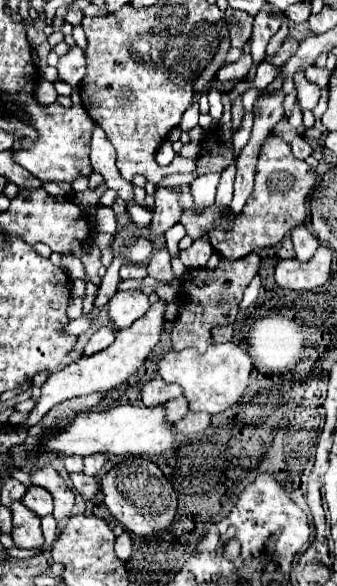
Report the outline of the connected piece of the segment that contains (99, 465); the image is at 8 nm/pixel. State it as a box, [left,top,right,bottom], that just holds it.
[85,455,103,477]

